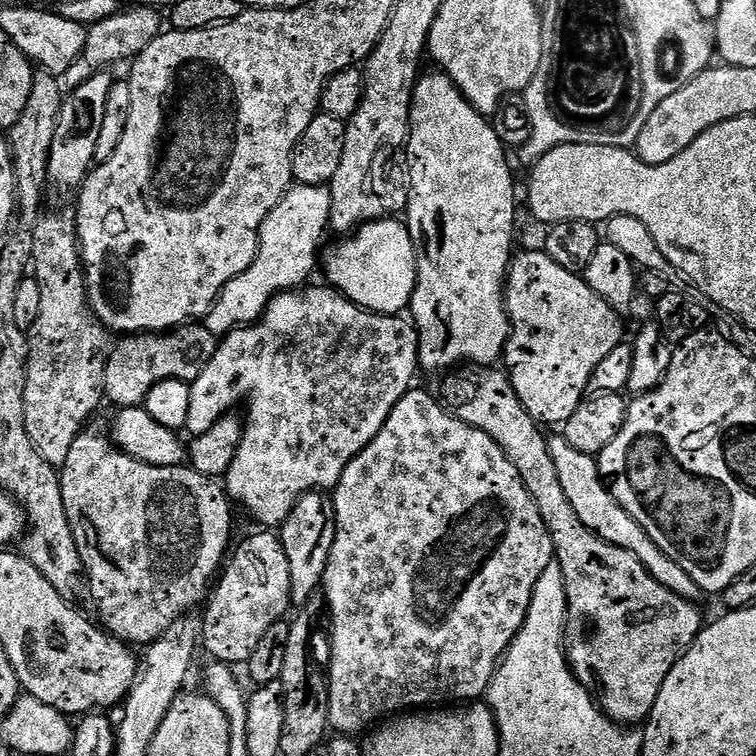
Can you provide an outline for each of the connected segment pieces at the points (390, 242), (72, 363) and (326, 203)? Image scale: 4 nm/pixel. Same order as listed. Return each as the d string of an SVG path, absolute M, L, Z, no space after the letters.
M400 218L371 220L368 224L360 225L354 234L345 235L341 240L344 241L334 245L328 253L325 251L322 256L322 272L324 268L328 275L327 283L367 312L378 312L381 316L401 315L411 305L416 289L416 247L412 235L408 233L407 223Z
M45 211L41 215L32 231L30 268L38 282L38 290L42 290L42 311L38 313L38 322L34 322L30 333L31 363L24 387L26 434L30 434L30 442L42 459L59 470L70 455L70 446L74 446L74 442L85 431L84 423L99 410L100 400L105 399L104 379L110 371L110 336L104 325L93 316L92 305L88 302L88 283L84 277L84 257L80 255L75 211Z
M301 184L288 189L282 202L274 206L260 228L260 249L254 262L246 271L238 274L238 278L228 283L212 307L210 320L221 328L221 333L227 334L233 328L255 324L263 316L273 296L309 283L308 275L318 268L320 239L324 232L329 231L331 201L332 190L328 186Z

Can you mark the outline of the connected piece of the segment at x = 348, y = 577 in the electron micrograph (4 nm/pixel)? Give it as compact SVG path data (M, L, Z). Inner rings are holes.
M408 391L398 406L390 410L390 418L386 418L382 430L378 430L375 438L353 458L350 466L346 466L332 496L336 533L334 546L330 546L330 562L326 562L322 595L328 602L332 652L332 661L326 664L328 722L331 731L341 736L367 733L377 722L393 714L424 710L429 706L448 706L453 702L479 701L492 685L496 669L526 622L534 586L538 586L542 570L554 563L554 549L546 522L542 522L534 498L530 498L518 470L514 470L514 462L506 458L502 446L498 446L490 434L459 420L433 393L432 397L428 392L416 391Z

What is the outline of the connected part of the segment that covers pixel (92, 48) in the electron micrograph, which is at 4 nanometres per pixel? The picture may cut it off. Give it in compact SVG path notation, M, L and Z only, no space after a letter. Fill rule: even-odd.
M125 7L118 14L106 18L106 22L91 25L88 28L86 46L82 46L82 54L78 54L74 66L70 66L70 70L64 72L63 83L69 89L77 88L94 74L111 69L113 67L111 64L120 64L123 60L128 62L139 56L142 50L146 50L146 46L150 46L150 42L154 42L156 36L161 35L160 16L161 13L155 8Z

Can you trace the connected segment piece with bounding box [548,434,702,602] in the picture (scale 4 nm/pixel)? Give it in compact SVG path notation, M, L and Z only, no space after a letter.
M563 434L549 435L548 449L550 458L554 458L554 467L558 469L558 482L562 482L562 490L566 498L570 498L570 506L574 506L574 514L582 518L582 522L591 532L598 534L606 542L634 554L634 558L638 558L638 562L642 562L642 566L646 566L648 573L658 582L662 582L666 590L693 602L701 599L702 593L694 578L690 578L690 574L686 574L686 570L682 570L678 562L662 554L662 550L654 546L650 534L646 534L646 530L642 530L642 526L638 526L638 522L634 522L634 518L630 518L630 514L626 514L626 510L618 506L612 489L608 487L605 477L600 475L596 456L586 454L582 450L574 450L574 446L566 442Z

